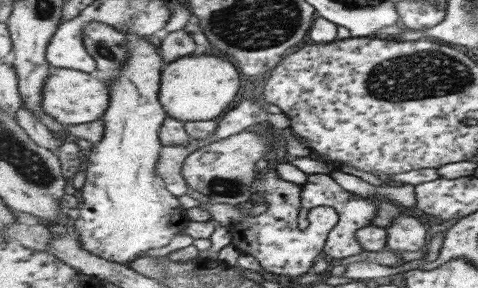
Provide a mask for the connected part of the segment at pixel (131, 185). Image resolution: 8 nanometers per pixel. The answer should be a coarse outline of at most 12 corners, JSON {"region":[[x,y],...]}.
{"region":[[141,36],[87,153],[83,249],[126,266],[191,223],[155,172],[167,63]]}

